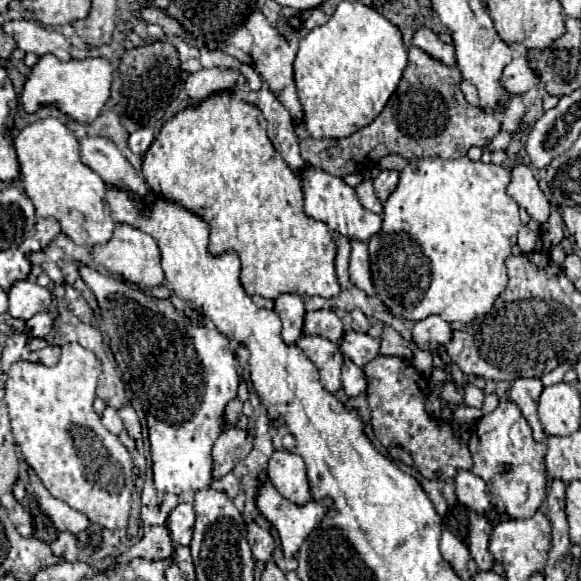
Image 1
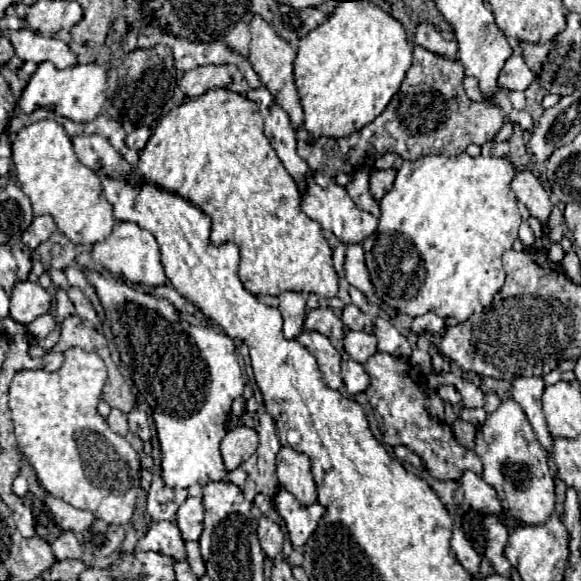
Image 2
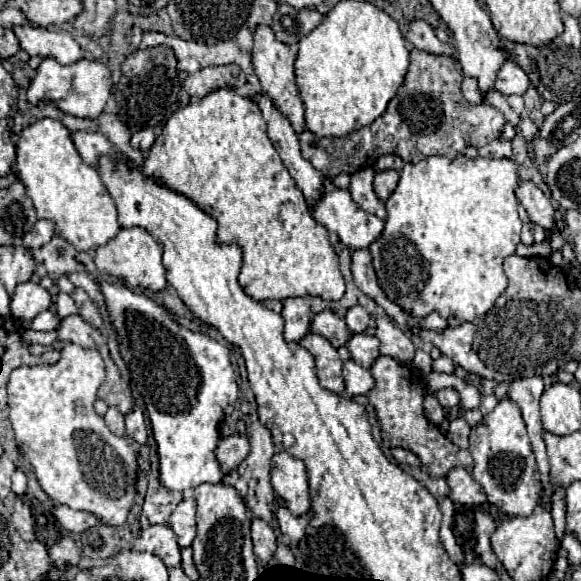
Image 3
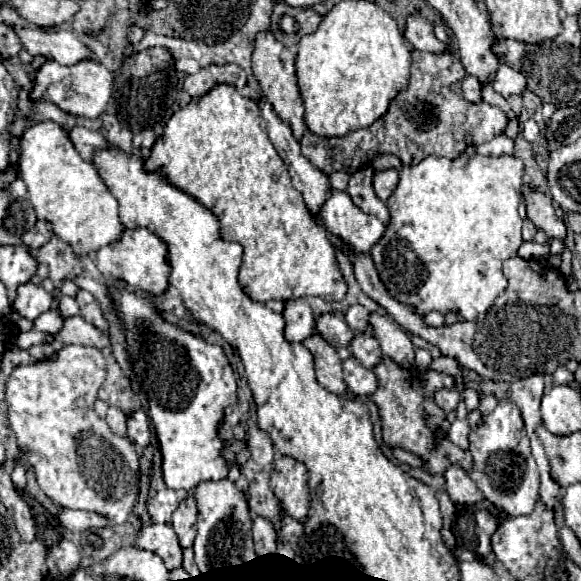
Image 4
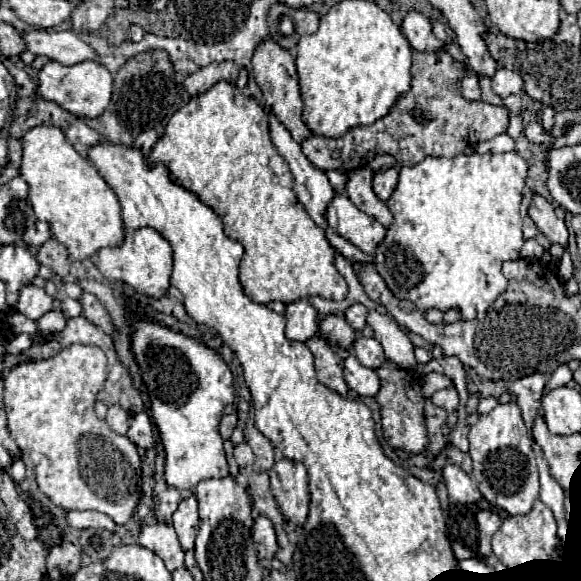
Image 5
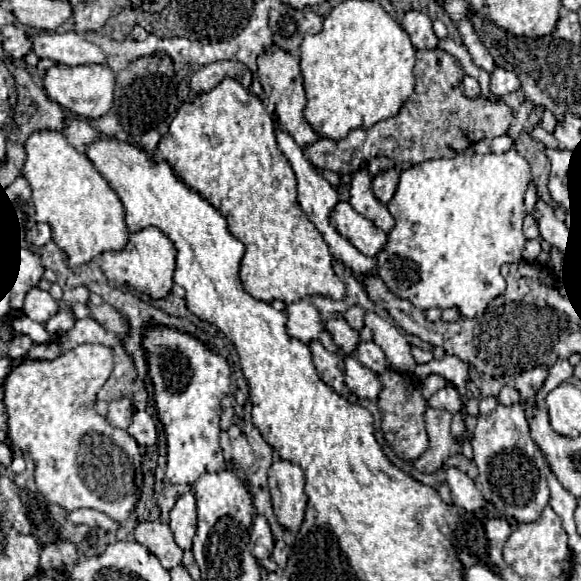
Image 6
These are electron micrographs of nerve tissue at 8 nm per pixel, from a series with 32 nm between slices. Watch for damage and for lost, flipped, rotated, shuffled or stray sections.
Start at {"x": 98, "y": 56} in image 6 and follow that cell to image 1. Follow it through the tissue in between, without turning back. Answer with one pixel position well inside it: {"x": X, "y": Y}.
{"x": 31, "y": 38}

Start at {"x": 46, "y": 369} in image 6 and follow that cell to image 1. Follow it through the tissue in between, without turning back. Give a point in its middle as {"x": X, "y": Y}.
{"x": 53, "y": 420}

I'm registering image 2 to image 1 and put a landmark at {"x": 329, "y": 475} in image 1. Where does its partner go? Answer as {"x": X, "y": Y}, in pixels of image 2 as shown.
{"x": 334, "y": 472}

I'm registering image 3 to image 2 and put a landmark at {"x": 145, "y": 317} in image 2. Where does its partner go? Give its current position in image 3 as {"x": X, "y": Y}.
{"x": 143, "y": 318}

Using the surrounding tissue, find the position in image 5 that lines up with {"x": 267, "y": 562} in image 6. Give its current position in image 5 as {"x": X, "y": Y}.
{"x": 271, "y": 561}

